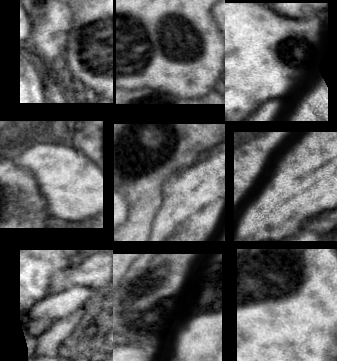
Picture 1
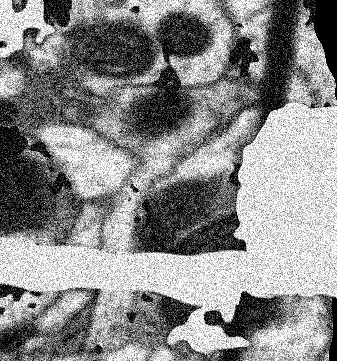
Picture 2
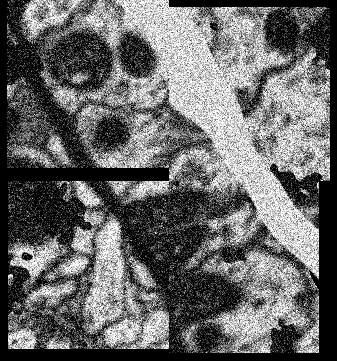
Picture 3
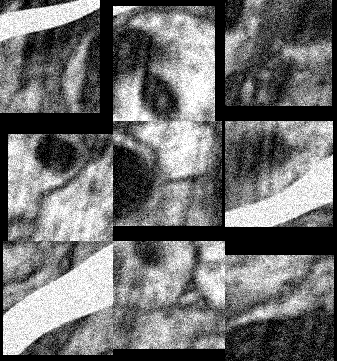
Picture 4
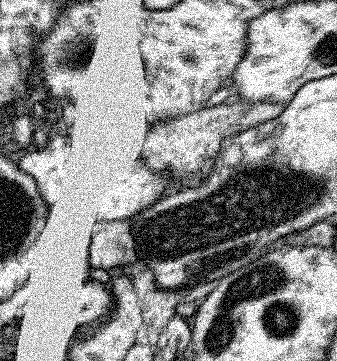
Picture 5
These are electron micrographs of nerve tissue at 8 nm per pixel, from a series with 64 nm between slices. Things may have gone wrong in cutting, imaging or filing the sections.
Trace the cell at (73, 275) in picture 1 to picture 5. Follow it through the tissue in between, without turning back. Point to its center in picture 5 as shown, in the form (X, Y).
(112, 245)

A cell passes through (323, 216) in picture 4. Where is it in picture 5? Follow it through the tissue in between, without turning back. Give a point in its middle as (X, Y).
(323, 234)

